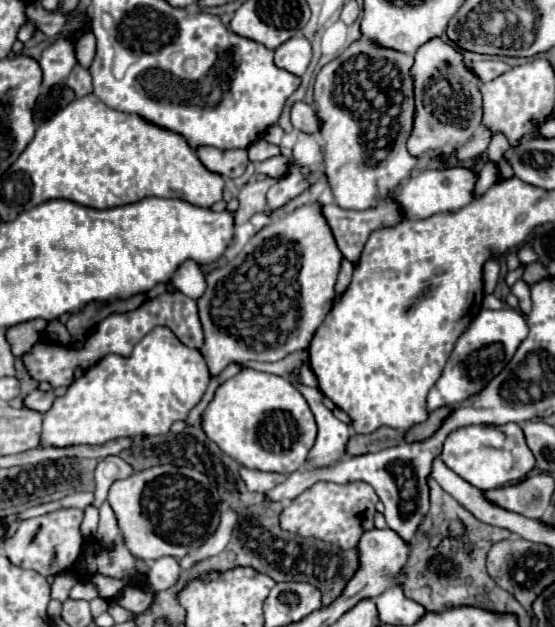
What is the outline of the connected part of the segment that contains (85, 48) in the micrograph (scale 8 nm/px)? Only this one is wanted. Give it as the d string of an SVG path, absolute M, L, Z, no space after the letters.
M84 33L84 35L78 39L78 45L76 45L78 63L84 65L84 67L90 67L92 59L94 59L94 51L96 51L94 35L92 35L92 33Z

